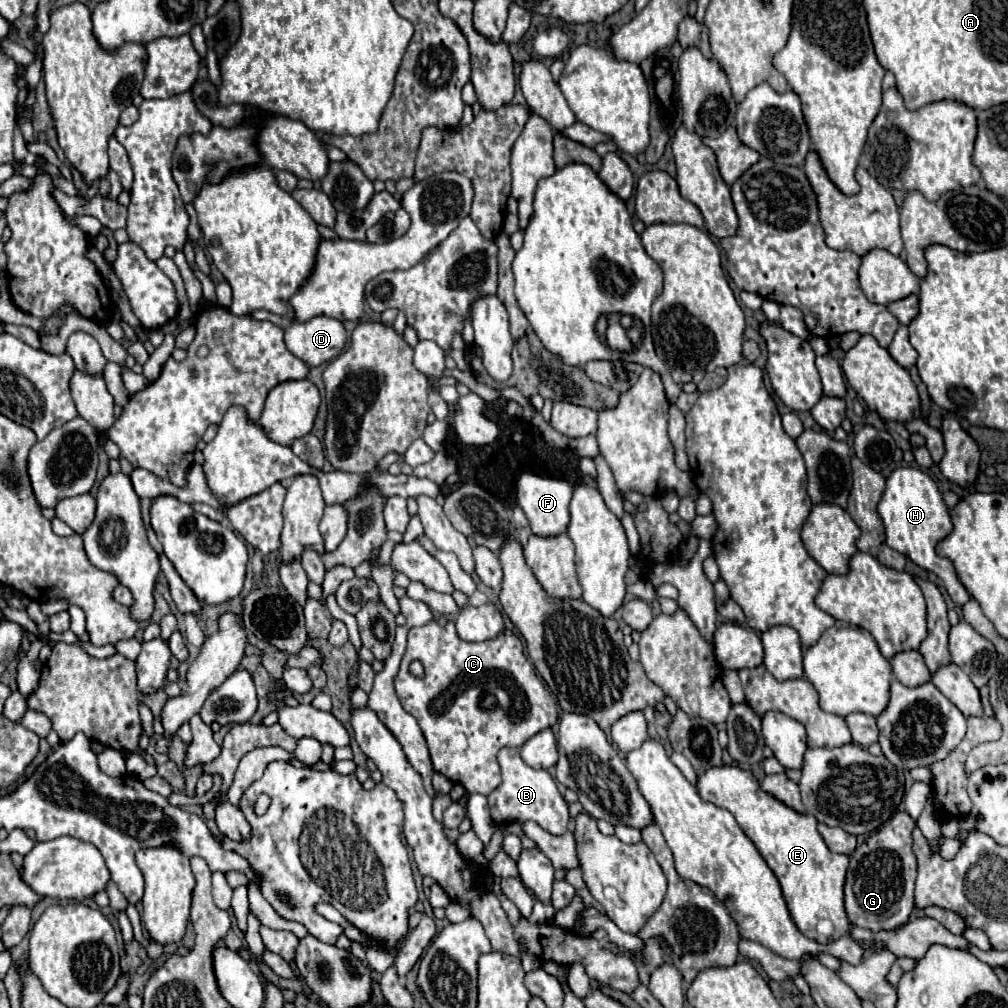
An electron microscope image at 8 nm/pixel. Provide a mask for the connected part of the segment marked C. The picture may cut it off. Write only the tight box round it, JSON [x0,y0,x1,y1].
[395,622,557,794]

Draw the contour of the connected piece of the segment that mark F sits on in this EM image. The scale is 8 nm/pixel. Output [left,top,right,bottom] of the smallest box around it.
[517,472,573,536]

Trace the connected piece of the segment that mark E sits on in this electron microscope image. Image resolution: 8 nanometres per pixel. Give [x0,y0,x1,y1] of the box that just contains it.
[697,764,851,942]

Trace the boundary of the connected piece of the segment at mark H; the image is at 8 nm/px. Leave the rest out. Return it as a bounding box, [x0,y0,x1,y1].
[877,466,971,606]

